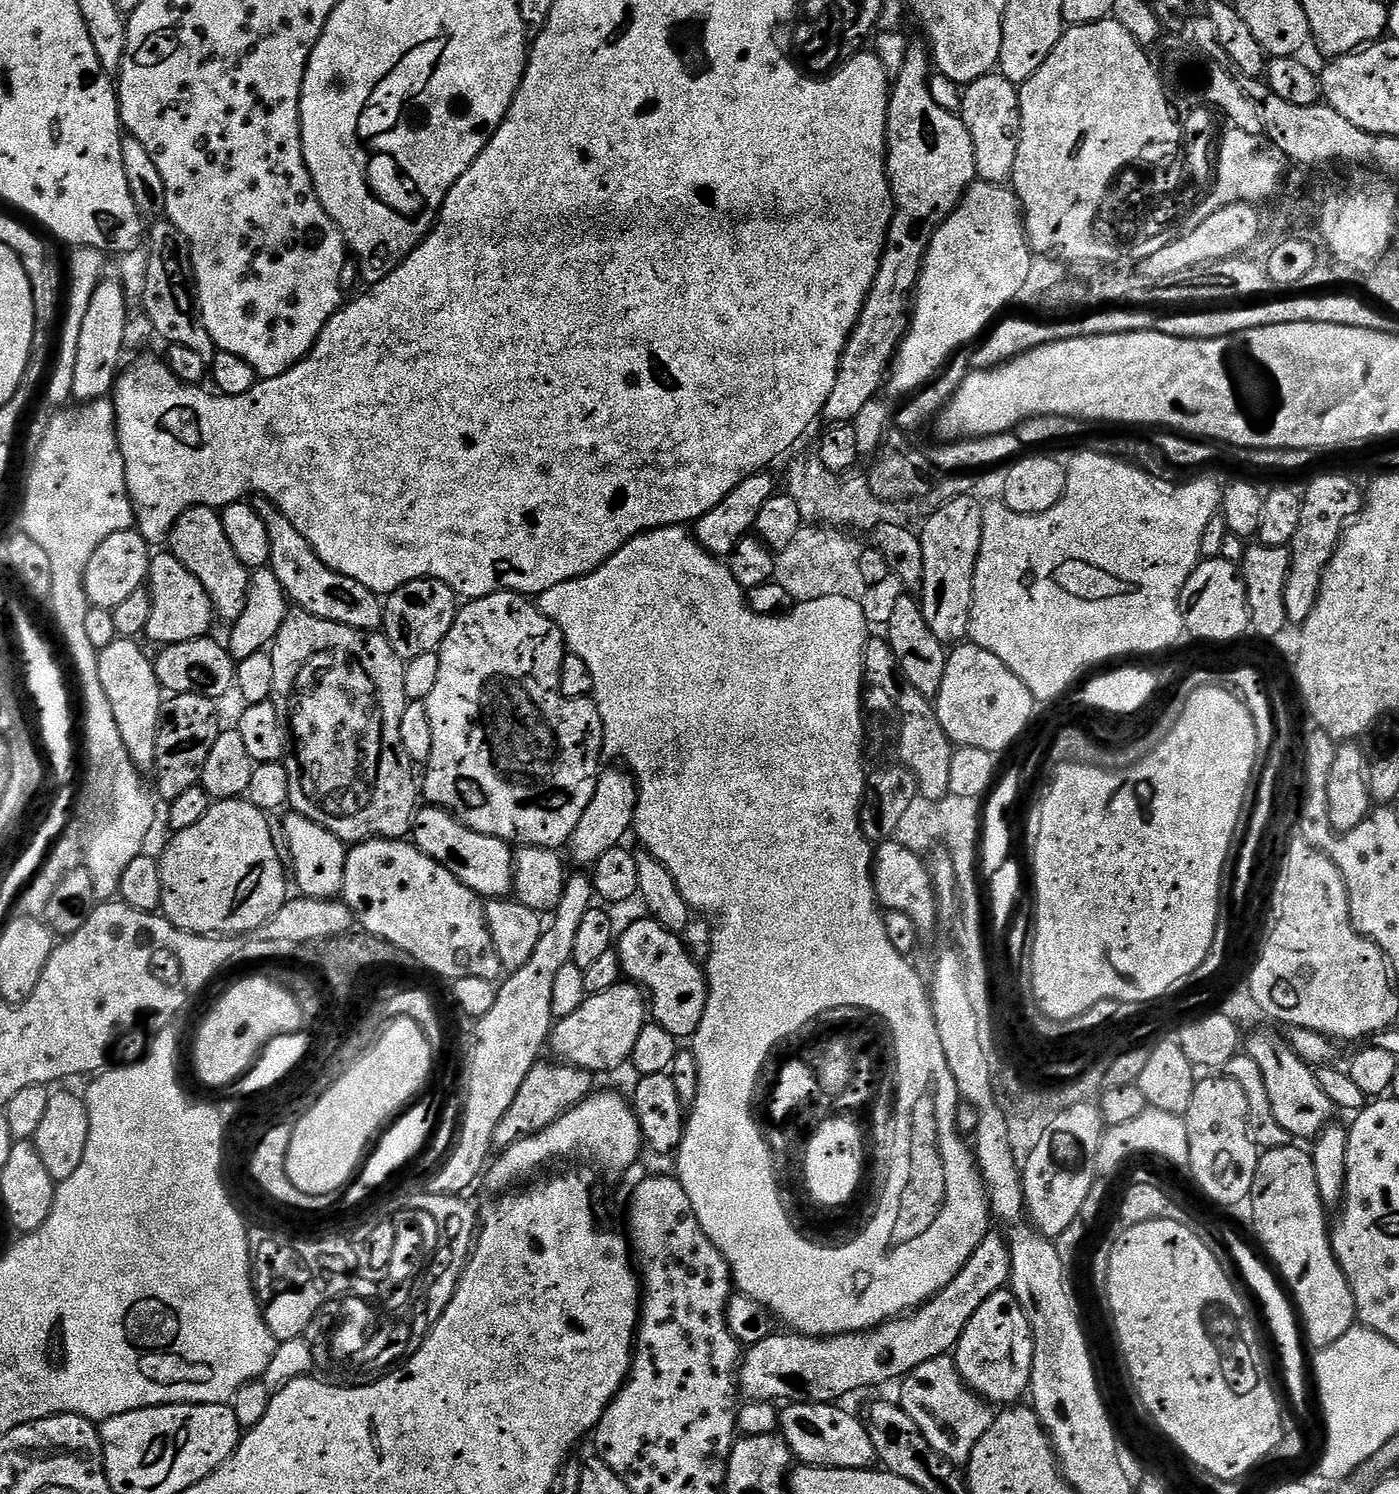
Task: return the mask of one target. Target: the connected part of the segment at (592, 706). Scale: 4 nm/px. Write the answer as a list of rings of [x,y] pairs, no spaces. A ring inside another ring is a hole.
[[[491,592],[477,600],[468,600],[457,611],[456,621],[440,643],[438,655],[438,679],[434,690],[430,690],[424,701],[426,714],[430,714],[430,730],[434,730],[434,746],[430,746],[430,758],[422,772],[422,796],[429,805],[445,808],[456,819],[468,828],[478,830],[478,834],[490,834],[494,838],[502,838],[513,846],[538,846],[560,850],[567,845],[574,834],[574,826],[582,822],[582,814],[586,814],[586,806],[594,798],[594,790],[598,786],[598,778],[602,771],[602,753],[604,751],[604,731],[602,730],[602,714],[598,714],[595,699],[587,696],[570,698],[564,696],[560,689],[560,671],[566,655],[566,637],[553,620],[546,618],[542,610],[529,597],[519,592]]]

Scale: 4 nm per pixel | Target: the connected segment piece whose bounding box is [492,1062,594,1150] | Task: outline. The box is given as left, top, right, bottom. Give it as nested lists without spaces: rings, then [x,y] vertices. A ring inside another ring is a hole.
[[[537,1062],[530,1074],[526,1074],[526,1082],[522,1082],[514,1102],[506,1109],[506,1114],[502,1114],[502,1122],[498,1122],[492,1135],[493,1149],[503,1150],[527,1136],[544,1134],[547,1128],[549,1131],[555,1125],[558,1118],[562,1118],[562,1114],[576,1108],[587,1096],[592,1095],[593,1073],[563,1062],[556,1062],[556,1065],[544,1063]]]

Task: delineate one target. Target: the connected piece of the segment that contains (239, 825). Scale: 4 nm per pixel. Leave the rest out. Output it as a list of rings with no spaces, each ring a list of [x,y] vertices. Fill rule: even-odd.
[[[247,798],[218,800],[209,803],[206,814],[202,814],[194,826],[175,833],[176,837],[158,856],[162,874],[160,912],[174,927],[184,932],[197,932],[199,936],[219,934],[224,938],[236,938],[239,932],[256,932],[259,928],[261,931],[272,921],[274,914],[290,899],[290,876],[281,849],[280,852],[276,849],[268,820],[266,813]]]

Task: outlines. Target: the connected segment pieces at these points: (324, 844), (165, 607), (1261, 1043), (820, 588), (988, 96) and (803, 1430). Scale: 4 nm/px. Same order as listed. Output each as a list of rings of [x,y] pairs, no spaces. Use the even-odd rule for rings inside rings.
[[[289,811],[287,815],[284,820],[284,840],[288,843],[286,856],[290,861],[295,887],[297,884],[303,895],[312,896],[316,900],[339,897],[344,891],[344,871],[348,857],[344,841],[326,830],[326,826],[318,826],[318,822],[306,818],[300,812]]]
[[[160,550],[151,557],[148,565],[147,587],[150,589],[152,605],[150,606],[149,622],[146,636],[156,643],[156,646],[190,642],[211,633],[214,613],[212,603],[198,578],[178,562],[171,551]]]
[[[1256,1032],[1246,1040],[1246,1055],[1258,1062],[1262,1078],[1266,1082],[1266,1094],[1270,1094],[1270,1106],[1278,1126],[1294,1138],[1309,1136],[1315,1138],[1333,1123],[1332,1115],[1338,1112],[1336,1105],[1326,1098],[1322,1086],[1318,1086],[1315,1071],[1276,1032]]]
[[[816,528],[813,532],[802,530],[786,546],[786,550],[776,556],[775,574],[772,580],[790,593],[793,601],[799,603],[816,601],[824,597],[860,600],[870,588],[859,573],[860,553],[858,548],[854,549],[851,540],[842,534],[831,534],[822,528]]]
[[[989,74],[963,89],[958,113],[974,142],[974,162],[979,179],[991,184],[1007,185],[1014,174],[1020,141],[1020,94],[1017,85],[1005,76]]]
[[[792,1402],[780,1412],[779,1435],[784,1437],[793,1457],[801,1465],[813,1468],[872,1468],[877,1463],[874,1442],[870,1442],[867,1423],[855,1420],[835,1403]]]

